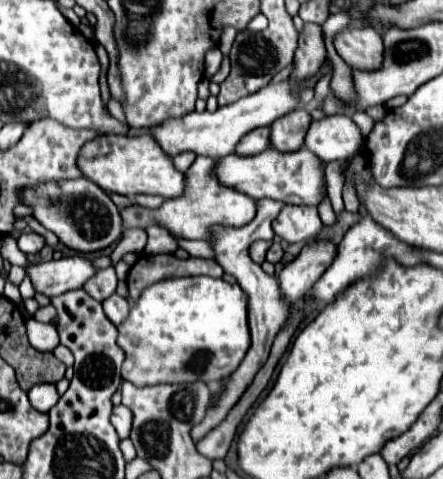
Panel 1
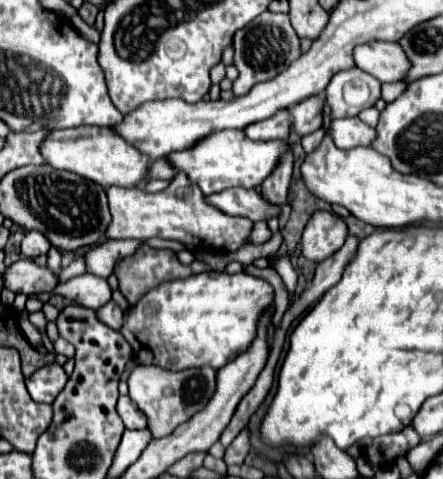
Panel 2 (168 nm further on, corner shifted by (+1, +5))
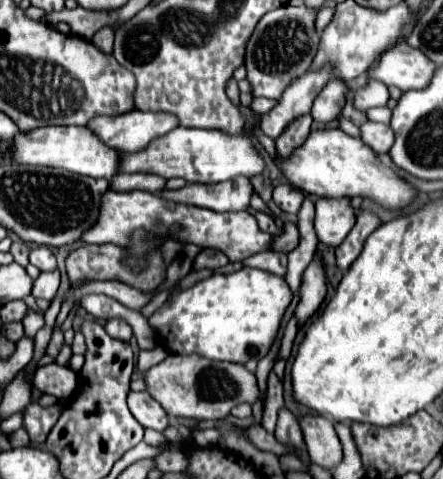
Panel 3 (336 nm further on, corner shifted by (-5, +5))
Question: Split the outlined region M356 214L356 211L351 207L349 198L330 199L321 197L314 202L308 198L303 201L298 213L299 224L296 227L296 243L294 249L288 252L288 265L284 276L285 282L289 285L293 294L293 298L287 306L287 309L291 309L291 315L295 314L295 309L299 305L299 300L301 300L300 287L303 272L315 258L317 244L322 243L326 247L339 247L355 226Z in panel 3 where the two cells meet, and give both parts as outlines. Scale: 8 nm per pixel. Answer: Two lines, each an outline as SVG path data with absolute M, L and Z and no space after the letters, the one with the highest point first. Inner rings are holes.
M328 197L317 198L314 201L314 229L318 243L326 247L339 247L345 241L347 234L356 223L356 211L351 207L349 198L330 199Z
M306 198L303 201L301 210L298 213L298 225L296 227L296 243L294 249L288 252L288 265L285 272L285 282L291 288L293 298L287 309L291 309L291 315L301 300L300 287L303 280L303 272L309 267L318 244L317 235L314 229L314 202Z

